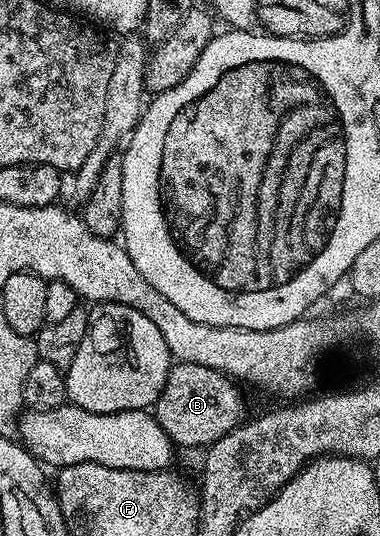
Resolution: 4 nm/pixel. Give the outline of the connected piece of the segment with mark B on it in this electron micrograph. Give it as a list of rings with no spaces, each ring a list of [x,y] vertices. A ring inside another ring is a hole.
[[[185,361],[173,364],[168,370],[168,378],[160,392],[160,398],[154,406],[155,419],[175,446],[185,445],[188,449],[196,449],[199,445],[207,447],[222,439],[222,435],[234,431],[245,420],[244,397],[239,388],[241,386],[233,378],[225,377],[223,373],[210,367],[198,367],[198,363]]]

